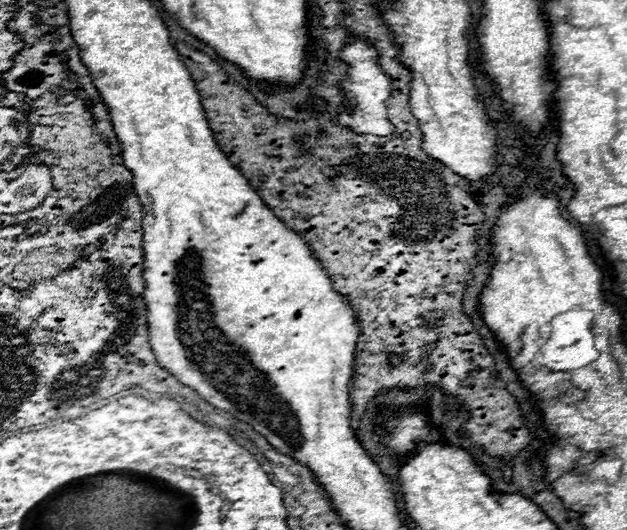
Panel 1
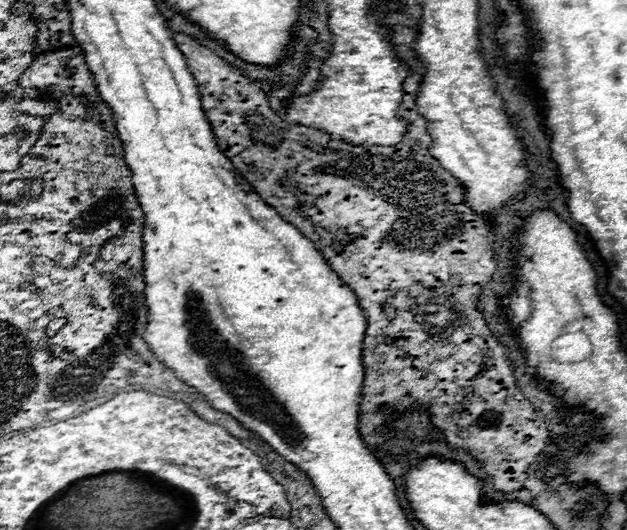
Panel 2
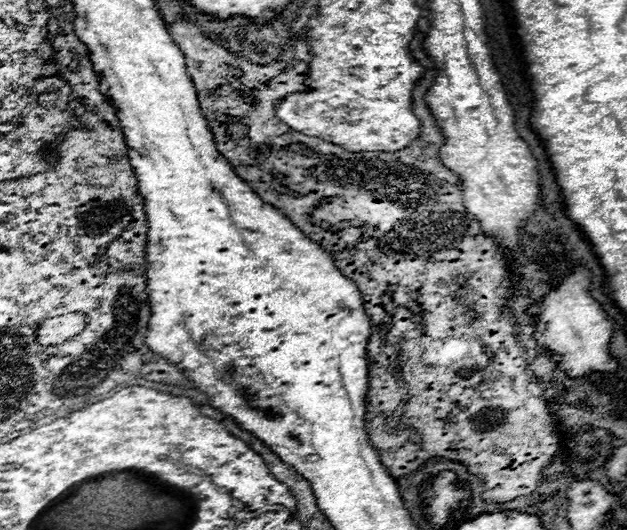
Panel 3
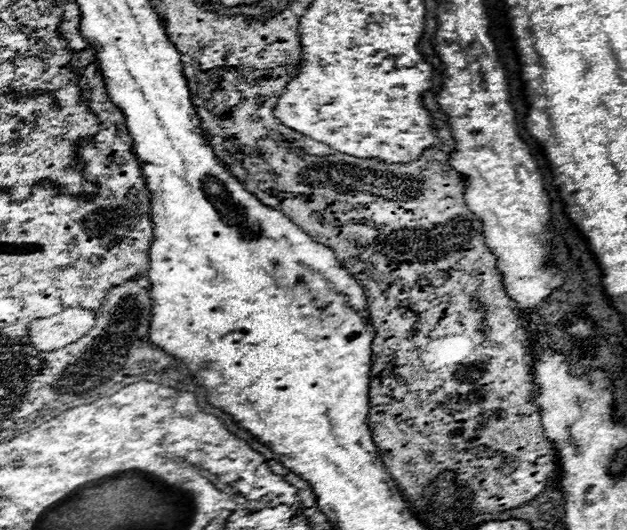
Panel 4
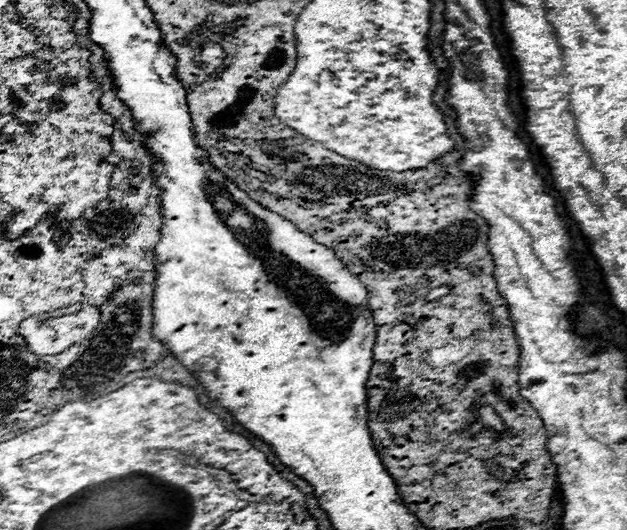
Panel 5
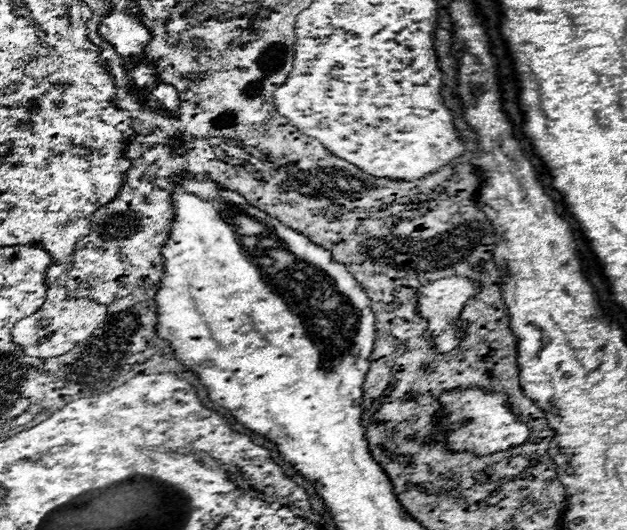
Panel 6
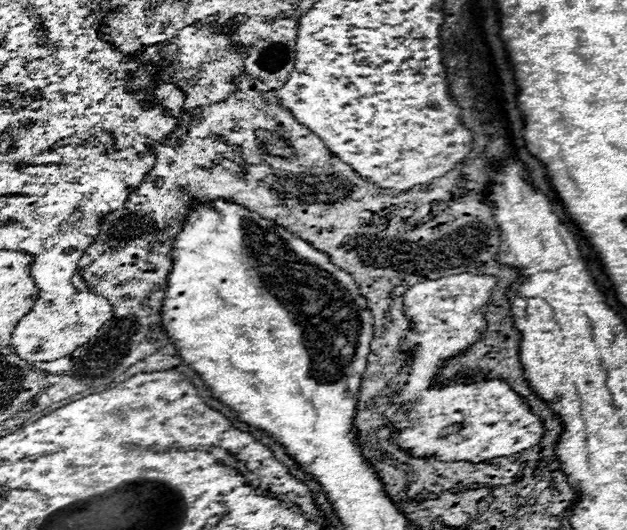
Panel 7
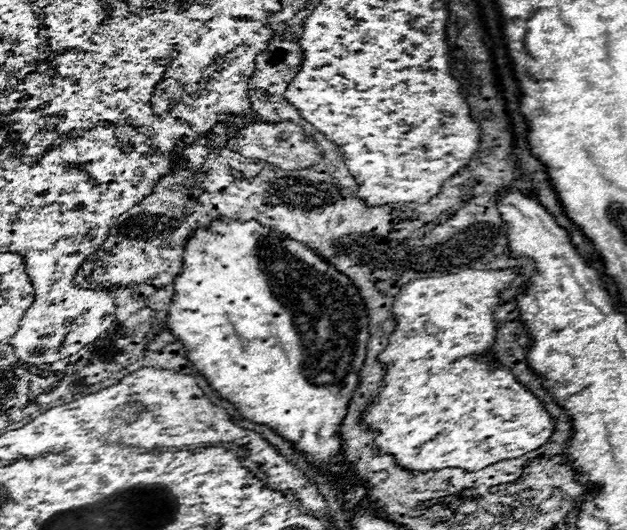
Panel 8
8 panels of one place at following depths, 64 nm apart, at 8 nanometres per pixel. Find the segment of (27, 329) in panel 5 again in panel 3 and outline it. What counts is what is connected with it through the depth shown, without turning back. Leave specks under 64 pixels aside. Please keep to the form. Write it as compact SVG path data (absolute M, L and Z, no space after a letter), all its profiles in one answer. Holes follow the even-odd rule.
M62 314L56 318L48 318L38 328L38 340L42 346L54 346L80 334L84 326L86 320L82 314Z

